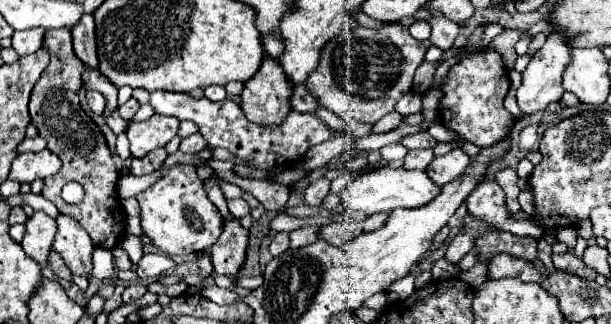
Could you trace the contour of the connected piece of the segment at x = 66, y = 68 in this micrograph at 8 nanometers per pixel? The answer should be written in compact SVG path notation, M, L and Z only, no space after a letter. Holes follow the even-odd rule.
M70 29L48 31L44 37L44 47L50 49L50 63L42 71L36 87L32 89L30 117L32 125L38 127L40 137L48 141L48 149L62 159L62 169L60 173L44 179L42 195L52 201L62 215L74 217L88 231L96 247L110 251L126 237L126 213L120 207L120 199L116 195L120 171L114 165L114 155L108 149L104 133L80 107L78 89L82 87L80 75L84 71L84 65L72 51ZM68 181L78 181L84 185L86 197L80 205L70 205L62 201L60 193L64 183Z

